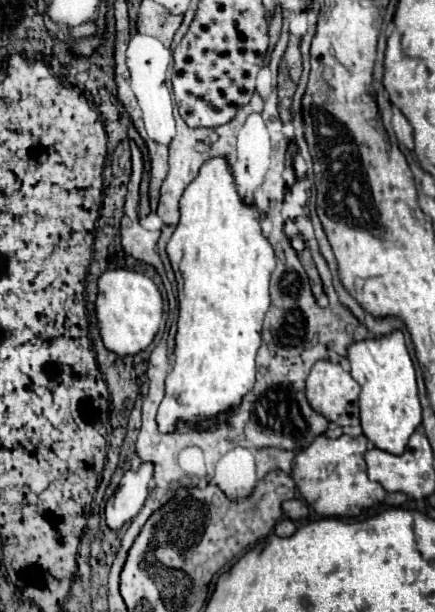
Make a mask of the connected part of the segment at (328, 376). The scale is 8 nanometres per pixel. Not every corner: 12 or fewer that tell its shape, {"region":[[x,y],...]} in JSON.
{"region":[[320,360],[306,380],[308,402],[340,426],[360,424],[360,384]]}

